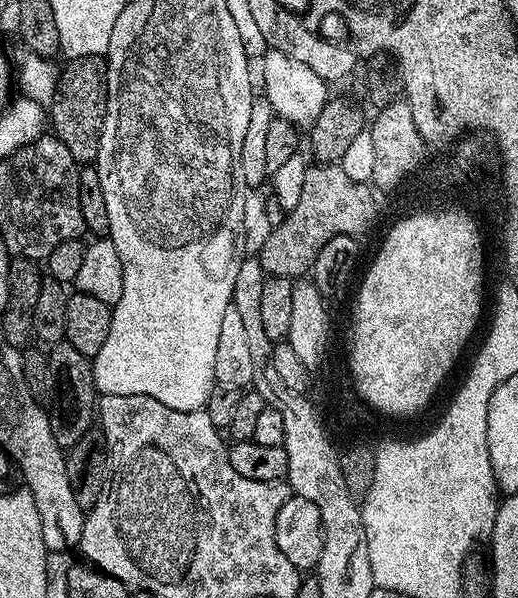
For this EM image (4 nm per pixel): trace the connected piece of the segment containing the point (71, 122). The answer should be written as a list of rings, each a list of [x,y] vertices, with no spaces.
[[[94,54],[72,58],[66,65],[60,69],[56,94],[49,107],[49,126],[61,144],[69,148],[76,163],[91,164],[99,151],[107,111],[107,59]]]

